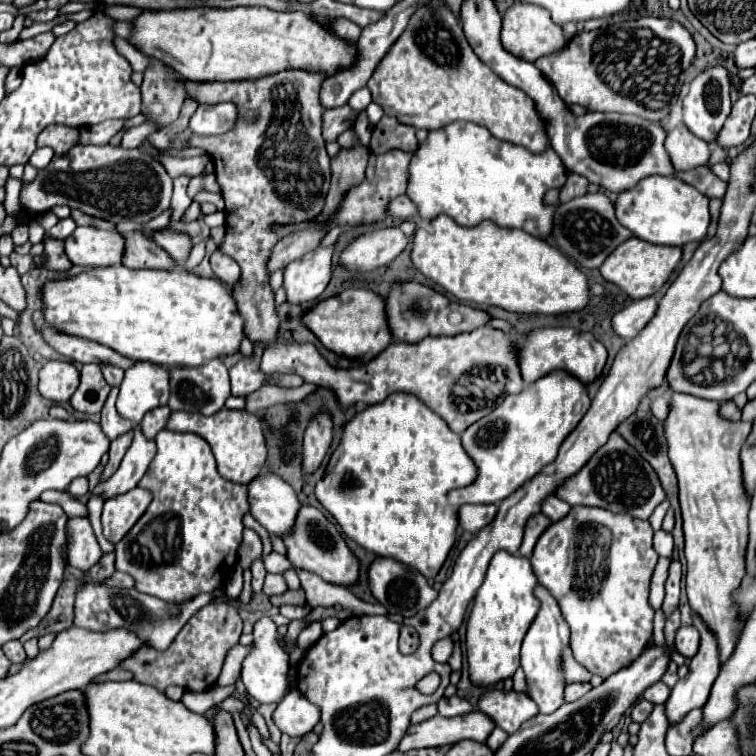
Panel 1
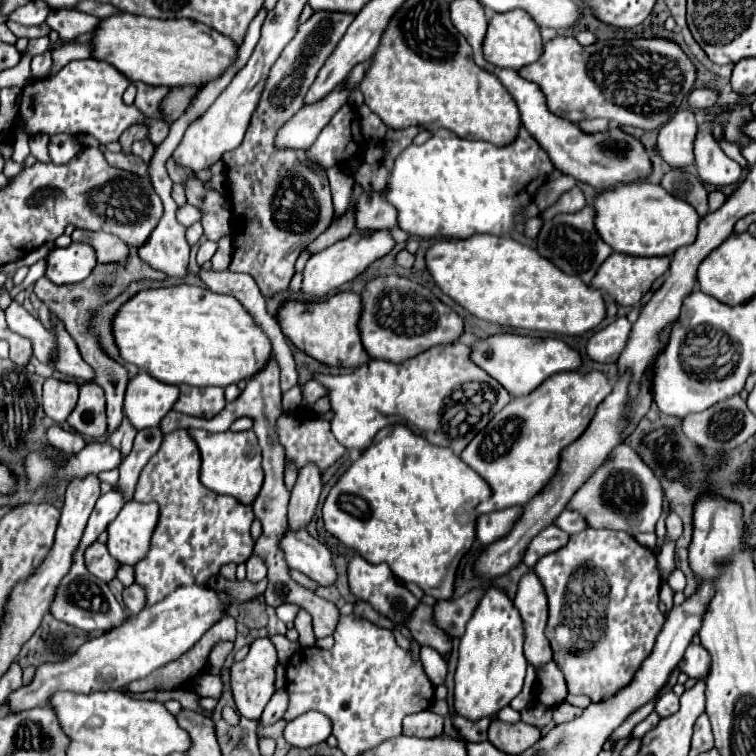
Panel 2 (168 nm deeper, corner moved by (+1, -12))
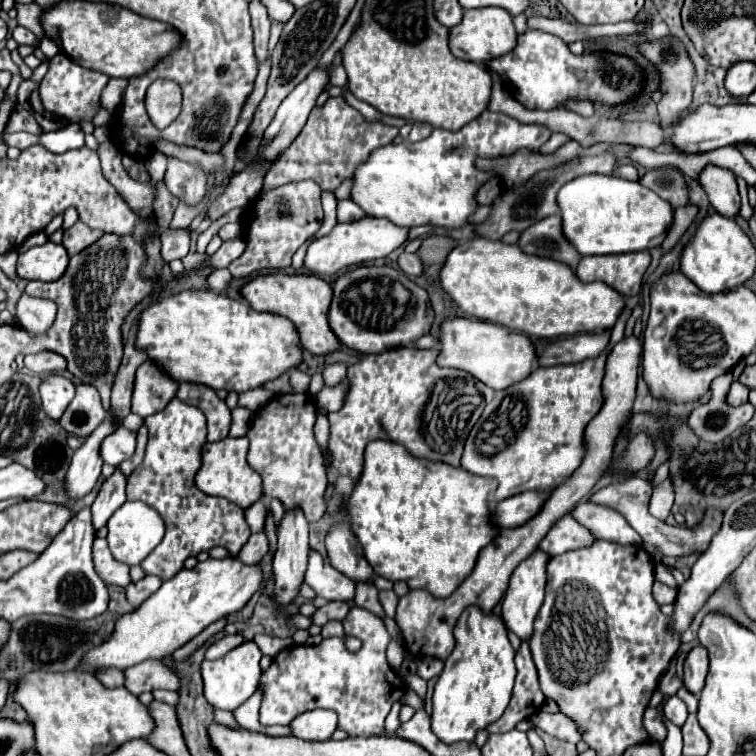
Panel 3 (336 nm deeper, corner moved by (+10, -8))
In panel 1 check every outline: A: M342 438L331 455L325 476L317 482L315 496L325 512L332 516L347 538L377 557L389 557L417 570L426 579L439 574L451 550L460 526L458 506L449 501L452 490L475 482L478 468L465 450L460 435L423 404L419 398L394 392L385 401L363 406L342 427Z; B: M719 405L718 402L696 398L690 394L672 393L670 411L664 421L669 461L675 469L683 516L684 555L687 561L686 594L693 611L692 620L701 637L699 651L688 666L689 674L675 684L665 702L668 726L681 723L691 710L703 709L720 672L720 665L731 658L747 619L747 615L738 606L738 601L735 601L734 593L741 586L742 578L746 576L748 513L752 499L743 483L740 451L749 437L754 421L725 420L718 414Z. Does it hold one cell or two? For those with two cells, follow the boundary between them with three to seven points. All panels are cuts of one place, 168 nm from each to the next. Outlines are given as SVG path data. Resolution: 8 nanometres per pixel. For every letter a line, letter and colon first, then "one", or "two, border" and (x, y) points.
A: one
B: two, border (693, 613), (696, 613), (702, 619), (702, 622), (714, 636), (720, 664)

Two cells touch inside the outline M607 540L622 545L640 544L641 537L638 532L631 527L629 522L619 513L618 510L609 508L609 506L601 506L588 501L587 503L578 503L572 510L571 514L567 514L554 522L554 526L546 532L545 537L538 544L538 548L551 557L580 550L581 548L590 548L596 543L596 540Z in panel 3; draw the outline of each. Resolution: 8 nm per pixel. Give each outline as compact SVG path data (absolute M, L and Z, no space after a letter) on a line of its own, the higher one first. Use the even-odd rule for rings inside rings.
M590 501L578 503L571 514L575 520L594 532L600 540L622 545L642 545L638 532L631 527L618 510L609 508L609 506L601 506Z
M567 514L554 522L554 526L546 532L538 548L553 557L581 548L590 548L597 539L598 536L588 530L586 525L575 520L572 514Z

